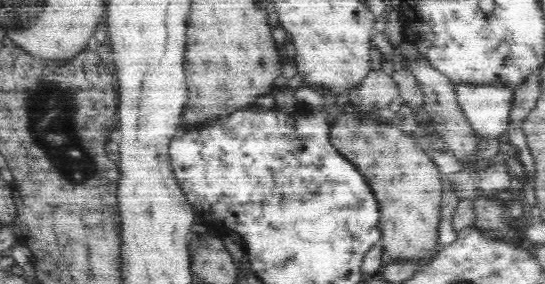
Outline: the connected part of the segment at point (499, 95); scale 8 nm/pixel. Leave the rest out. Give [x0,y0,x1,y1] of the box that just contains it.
[457,83,516,135]

